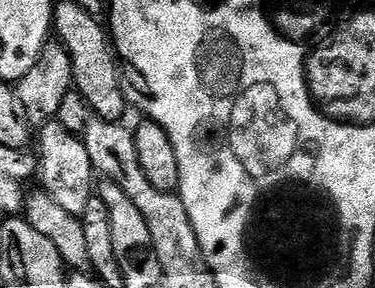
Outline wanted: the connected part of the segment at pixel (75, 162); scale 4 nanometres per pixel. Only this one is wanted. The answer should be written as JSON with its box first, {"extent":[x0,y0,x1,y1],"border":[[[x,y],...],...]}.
{"extent":[37,119,95,217],"border":[[[57,119],[47,121],[37,133],[37,157],[39,160],[39,181],[42,190],[67,214],[81,217],[88,206],[88,199],[95,193],[95,172],[88,149],[82,138],[63,127]]]}

